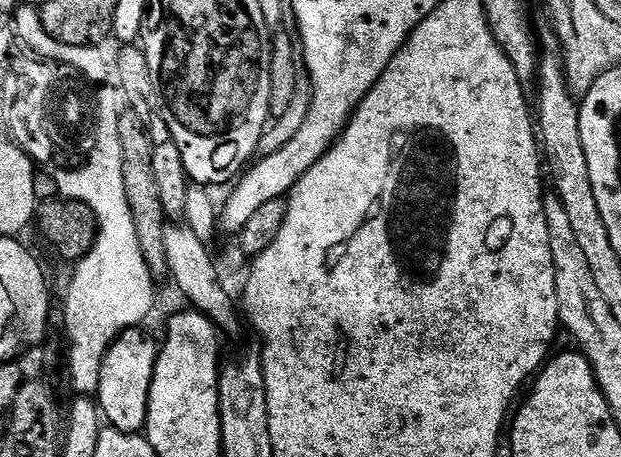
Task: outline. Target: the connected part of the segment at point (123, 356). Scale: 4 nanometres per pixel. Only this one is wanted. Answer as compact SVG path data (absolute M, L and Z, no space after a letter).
M143 328L123 330L112 342L103 357L97 405L107 426L126 434L138 434L147 425L149 412L149 388L153 384L153 372L159 359L159 346Z

